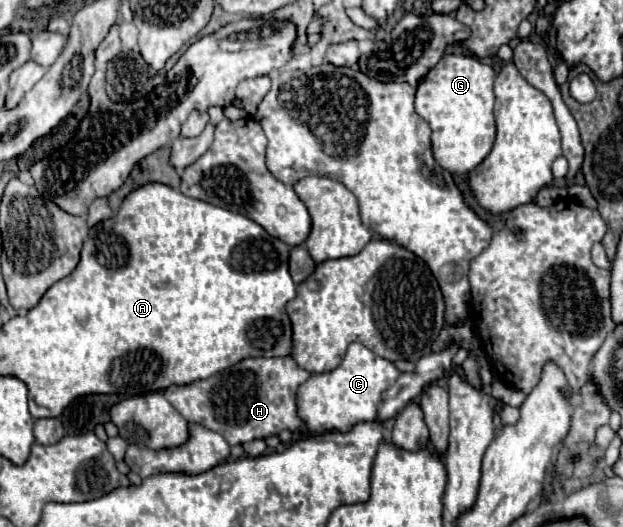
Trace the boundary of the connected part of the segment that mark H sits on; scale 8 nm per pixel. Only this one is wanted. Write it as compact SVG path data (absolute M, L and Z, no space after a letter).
M291 356L285 358L245 358L233 368L227 368L211 378L197 380L187 386L169 386L165 398L191 424L201 424L219 432L231 446L245 444L257 438L269 438L281 430L295 432L301 426L297 414L297 388L311 374L297 366Z

